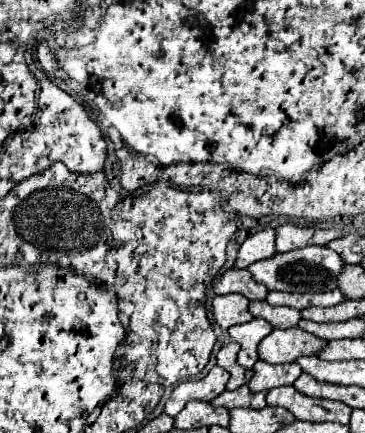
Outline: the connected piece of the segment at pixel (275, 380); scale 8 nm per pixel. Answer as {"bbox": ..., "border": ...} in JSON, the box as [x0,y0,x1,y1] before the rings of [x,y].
{"bbox":[248,360,302,392],"border":[[[258,360],[254,364],[254,376],[248,382],[252,392],[260,390],[272,390],[278,386],[292,386],[294,380],[302,374],[302,368],[294,364],[268,364],[264,360]]]}

